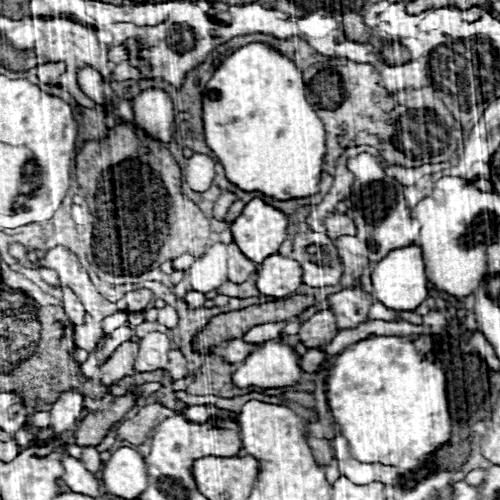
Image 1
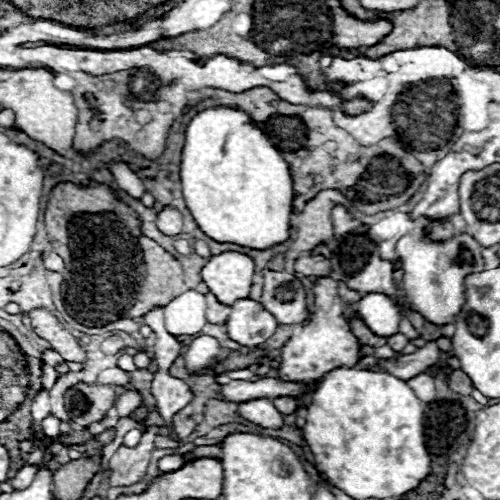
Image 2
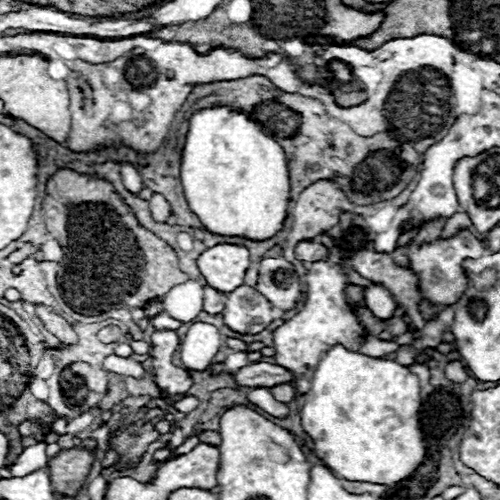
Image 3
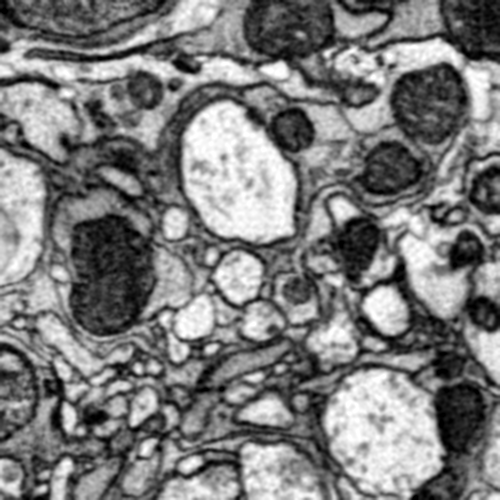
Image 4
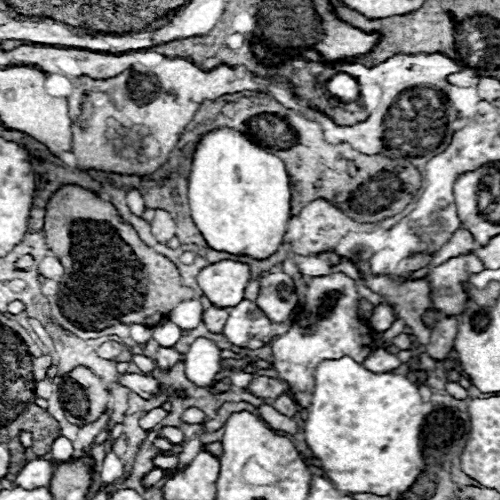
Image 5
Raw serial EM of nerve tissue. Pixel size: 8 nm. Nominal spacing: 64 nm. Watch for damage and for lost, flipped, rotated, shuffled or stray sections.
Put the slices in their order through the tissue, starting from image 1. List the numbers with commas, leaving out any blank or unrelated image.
1, 4, 2, 3, 5

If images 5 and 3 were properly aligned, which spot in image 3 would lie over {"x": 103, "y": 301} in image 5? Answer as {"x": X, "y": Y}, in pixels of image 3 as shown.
{"x": 101, "y": 288}

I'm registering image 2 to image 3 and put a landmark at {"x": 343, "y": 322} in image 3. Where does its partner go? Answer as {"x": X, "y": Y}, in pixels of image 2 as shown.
{"x": 345, "y": 336}

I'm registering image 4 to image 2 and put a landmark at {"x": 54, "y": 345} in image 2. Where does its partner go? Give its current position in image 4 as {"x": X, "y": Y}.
{"x": 65, "y": 357}

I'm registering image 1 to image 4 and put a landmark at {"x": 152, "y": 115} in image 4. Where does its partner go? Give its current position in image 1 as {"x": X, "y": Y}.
{"x": 185, "y": 66}

